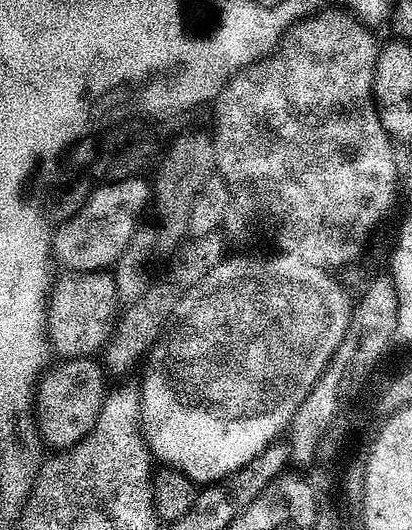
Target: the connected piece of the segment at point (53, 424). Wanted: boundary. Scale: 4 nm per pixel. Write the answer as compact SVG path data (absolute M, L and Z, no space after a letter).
M95 359L63 361L52 373L51 370L44 372L37 386L37 424L44 446L51 448L52 445L55 451L66 451L96 432L99 416L109 397L106 383L104 370Z

